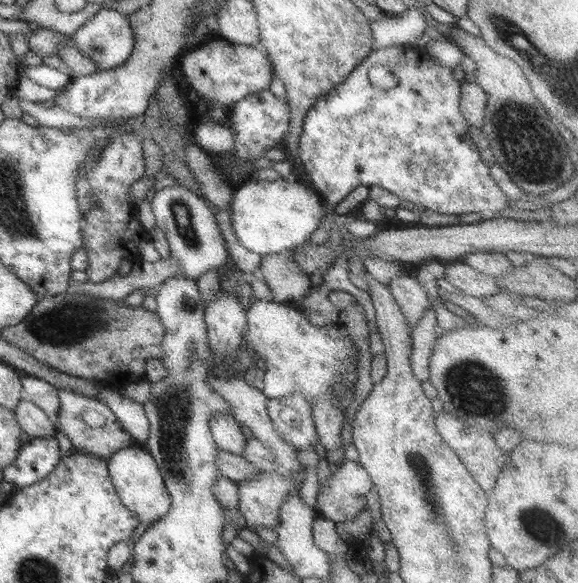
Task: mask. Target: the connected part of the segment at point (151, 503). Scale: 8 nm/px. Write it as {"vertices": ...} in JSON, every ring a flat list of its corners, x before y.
{"vertices":[[134,445,123,448,111,454,107,461,109,474,118,497,122,500,123,506,128,508,133,516,136,516,139,520,135,534,127,541,129,548,133,550,135,542,151,528,151,525,159,522,161,517,169,510,171,499,166,491,157,463,144,447]]}

